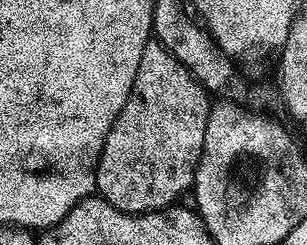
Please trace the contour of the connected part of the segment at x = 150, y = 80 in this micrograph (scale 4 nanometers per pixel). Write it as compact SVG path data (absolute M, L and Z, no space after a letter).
M150 38L147 46L143 46L143 58L139 58L139 70L135 70L135 82L131 86L131 94L127 98L127 102L123 102L123 110L119 110L119 118L115 118L115 126L111 126L111 130L103 142L103 154L99 158L96 170L96 195L101 196L108 204L124 212L159 212L163 208L176 205L181 197L192 189L197 163L203 154L203 138L207 134L207 118L211 107L211 99L209 100L208 95L210 96L210 93L205 85L189 73L187 66L183 66L183 62L179 62L179 58L175 58L175 54L167 51L157 39Z

